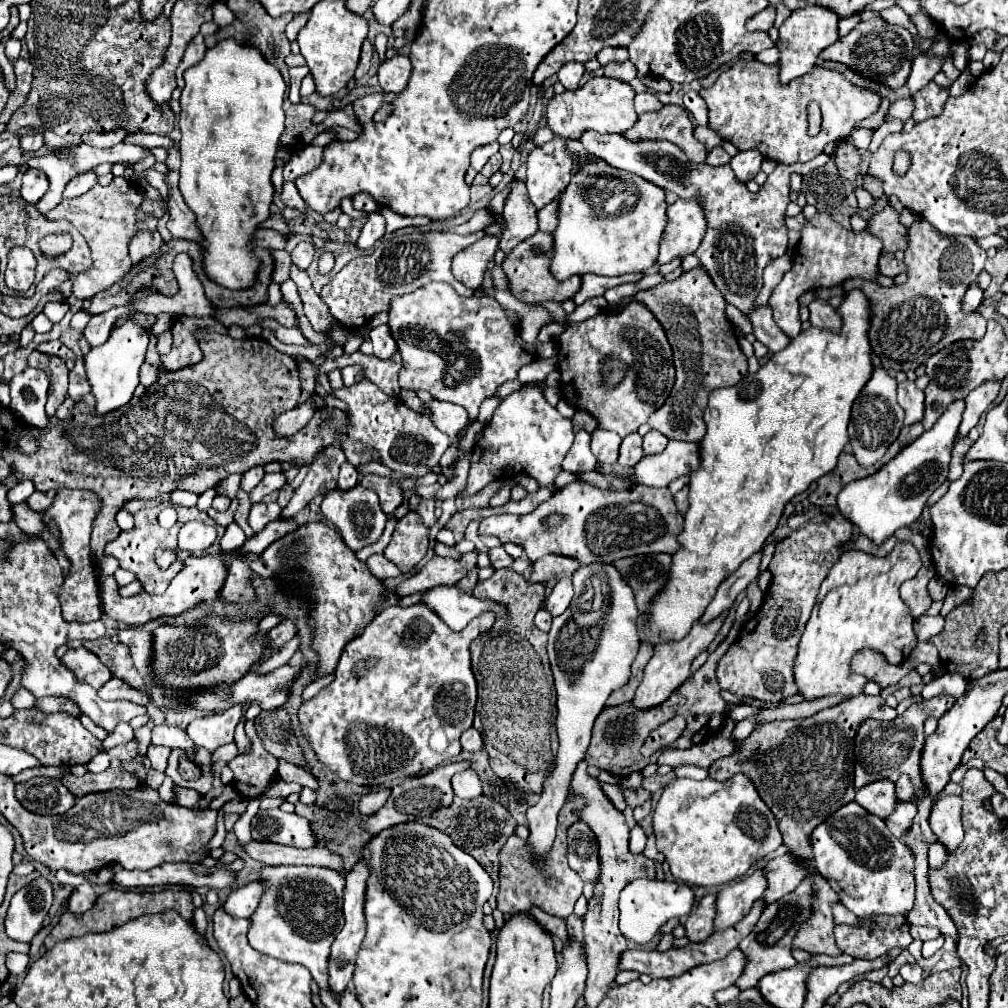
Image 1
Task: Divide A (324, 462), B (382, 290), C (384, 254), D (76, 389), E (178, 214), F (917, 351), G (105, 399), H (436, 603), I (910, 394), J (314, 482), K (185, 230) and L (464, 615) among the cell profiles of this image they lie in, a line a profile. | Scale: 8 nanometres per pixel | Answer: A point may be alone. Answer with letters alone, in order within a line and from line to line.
A J
B C
D
E K
F
G
H L
I

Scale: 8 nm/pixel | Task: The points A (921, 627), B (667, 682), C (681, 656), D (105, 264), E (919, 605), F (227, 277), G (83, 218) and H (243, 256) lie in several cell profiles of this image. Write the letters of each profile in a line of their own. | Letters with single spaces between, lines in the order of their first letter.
A
B C
D G
E
F H

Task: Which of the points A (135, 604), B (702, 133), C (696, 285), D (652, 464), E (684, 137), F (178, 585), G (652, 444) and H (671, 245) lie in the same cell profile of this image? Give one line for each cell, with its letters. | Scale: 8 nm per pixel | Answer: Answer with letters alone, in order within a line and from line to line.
A F
B
C
D
E
G
H

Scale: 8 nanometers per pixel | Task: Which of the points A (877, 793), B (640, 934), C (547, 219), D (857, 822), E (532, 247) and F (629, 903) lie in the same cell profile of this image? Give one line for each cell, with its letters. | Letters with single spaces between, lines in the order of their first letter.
A
B F
C
D
E

